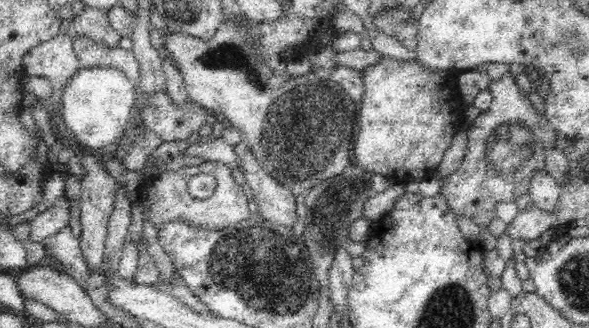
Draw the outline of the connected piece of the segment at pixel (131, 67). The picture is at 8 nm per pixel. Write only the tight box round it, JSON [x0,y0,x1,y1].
[73,35,141,86]

